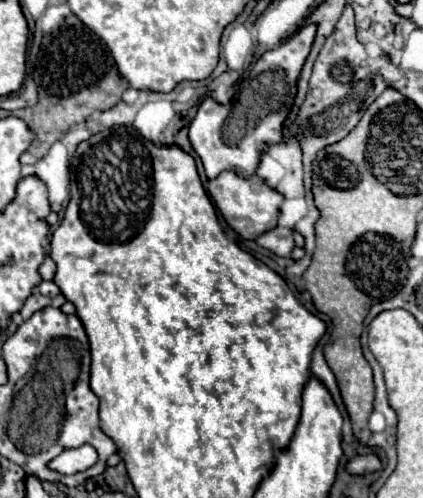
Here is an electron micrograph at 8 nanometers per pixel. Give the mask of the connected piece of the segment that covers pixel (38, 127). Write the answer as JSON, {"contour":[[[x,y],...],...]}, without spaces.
{"contour":[[[70,14],[56,32],[46,34],[42,38],[40,52],[38,52],[38,66],[34,70],[40,100],[34,108],[28,108],[28,112],[24,112],[24,110],[14,110],[12,112],[12,116],[24,120],[28,124],[28,128],[32,130],[32,134],[34,134],[34,142],[22,154],[22,164],[36,164],[50,150],[50,146],[60,140],[60,136],[68,130],[68,126],[72,126],[76,122],[84,122],[94,110],[108,110],[116,102],[120,102],[122,92],[128,88],[128,82],[120,76],[116,64],[112,64],[112,62],[114,60],[112,60],[106,44],[88,26],[84,26],[74,14]]]}

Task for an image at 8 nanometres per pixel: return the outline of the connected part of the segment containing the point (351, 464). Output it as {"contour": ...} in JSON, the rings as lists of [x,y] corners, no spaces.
{"contour":[[[356,454],[352,460],[348,460],[346,464],[346,472],[360,476],[360,474],[374,474],[382,468],[382,460],[378,454]]]}

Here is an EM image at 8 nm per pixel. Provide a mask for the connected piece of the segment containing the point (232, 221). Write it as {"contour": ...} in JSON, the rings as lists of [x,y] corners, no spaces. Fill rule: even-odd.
{"contour":[[[226,170],[214,180],[208,180],[208,194],[214,206],[220,210],[220,214],[228,222],[228,226],[248,240],[256,240],[260,234],[276,228],[278,212],[280,212],[278,208],[284,200],[284,196],[278,190],[270,188],[260,176],[254,174],[250,178],[242,178],[234,170]]]}

